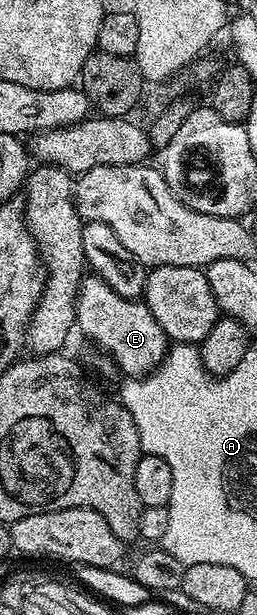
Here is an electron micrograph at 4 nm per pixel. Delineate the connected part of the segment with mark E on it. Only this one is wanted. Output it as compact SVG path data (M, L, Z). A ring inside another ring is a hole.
M90 273L84 274L79 282L79 292L75 298L75 321L77 331L87 339L92 339L103 351L111 354L111 359L124 371L127 377L142 377L158 364L159 360L167 354L169 350L169 340L167 335L157 325L153 313L148 309L146 302L139 299L126 299L117 293L105 281L101 281Z

